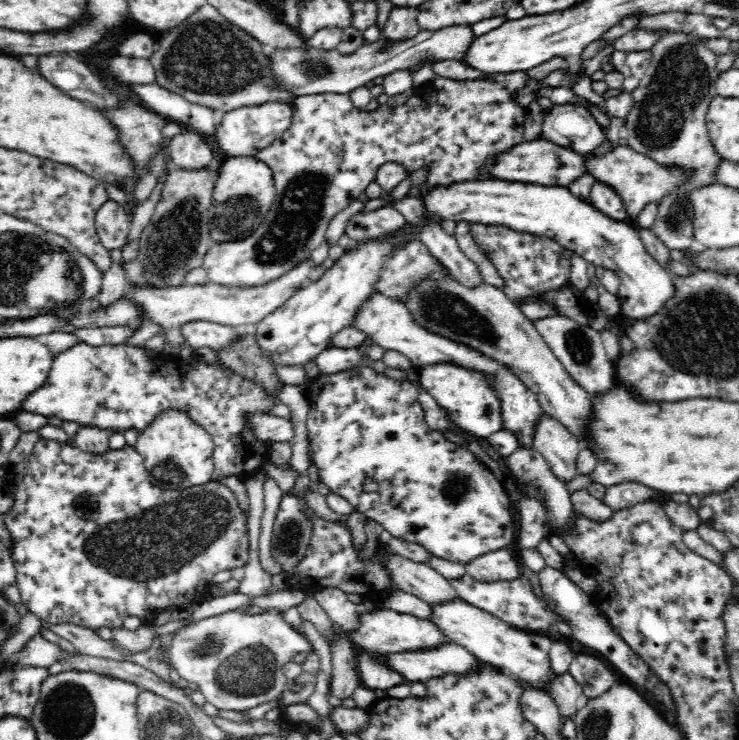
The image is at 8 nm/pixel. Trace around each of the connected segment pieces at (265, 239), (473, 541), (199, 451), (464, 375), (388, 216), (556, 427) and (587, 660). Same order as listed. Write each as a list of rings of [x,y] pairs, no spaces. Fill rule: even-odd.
[[[526,71],[496,73],[470,80],[436,76],[430,86],[416,90],[416,94],[402,105],[390,107],[384,103],[372,111],[356,109],[348,94],[322,92],[296,97],[291,102],[293,111],[288,130],[254,156],[272,169],[276,190],[273,204],[248,238],[211,243],[202,266],[209,282],[238,288],[264,286],[311,258],[312,251],[325,240],[331,218],[375,182],[378,168],[386,162],[401,164],[410,171],[428,170],[426,183],[430,189],[492,179],[484,169],[486,160],[504,154],[524,139],[525,107],[514,101],[512,94],[528,86],[530,81]]]
[[[360,364],[353,369],[348,369],[334,374],[320,373],[311,379],[309,386],[310,411],[307,417],[308,438],[310,444],[310,463],[314,463],[318,469],[321,482],[324,482],[331,492],[343,496],[351,504],[352,508],[362,512],[367,519],[376,521],[385,529],[386,536],[401,538],[408,542],[416,542],[424,546],[432,556],[440,557],[450,562],[459,562],[465,565],[478,556],[485,555],[493,550],[503,549],[512,544],[518,532],[518,515],[515,506],[508,499],[508,495],[502,485],[499,475],[490,470],[484,463],[477,460],[466,447],[456,446],[450,442],[444,434],[430,429],[426,423],[425,413],[418,401],[419,386],[409,380],[396,380],[378,373],[366,364]],[[366,480],[376,480],[378,489],[374,492],[364,491]]]
[[[166,410],[144,432],[137,436],[135,450],[141,455],[143,464],[149,472],[149,480],[161,490],[180,490],[181,488],[196,487],[212,480],[214,473],[213,451],[215,448],[212,436],[202,426],[194,423],[180,410]]]
[[[454,363],[429,364],[417,369],[420,388],[443,408],[451,423],[469,436],[487,438],[503,430],[501,398],[493,389],[492,377]]]
[[[382,206],[367,213],[356,213],[344,228],[352,240],[366,242],[366,240],[380,240],[392,236],[400,228],[404,228],[406,219],[393,206]]]
[[[542,415],[534,424],[532,448],[540,452],[548,462],[549,468],[560,480],[568,482],[578,475],[576,461],[584,448],[574,434],[558,420]]]
[[[575,655],[568,672],[576,679],[588,698],[603,695],[612,685],[619,682],[602,659],[592,655]]]

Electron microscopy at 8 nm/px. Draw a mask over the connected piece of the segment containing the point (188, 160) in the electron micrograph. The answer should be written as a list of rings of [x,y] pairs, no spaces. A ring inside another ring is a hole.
[[[188,128],[171,138],[169,155],[176,168],[184,170],[202,170],[217,160],[203,136]]]

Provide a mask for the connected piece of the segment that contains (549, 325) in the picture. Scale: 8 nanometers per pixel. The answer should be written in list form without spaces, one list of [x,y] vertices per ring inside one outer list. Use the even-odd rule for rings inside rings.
[[[556,315],[544,317],[533,321],[537,328],[538,334],[546,341],[556,358],[561,361],[562,365],[570,377],[576,381],[579,386],[586,389],[591,395],[600,397],[608,393],[617,383],[615,378],[615,362],[608,359],[608,354],[602,345],[600,331],[596,331],[576,320]]]

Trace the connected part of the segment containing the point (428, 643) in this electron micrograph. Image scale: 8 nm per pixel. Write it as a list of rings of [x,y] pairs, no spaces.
[[[383,606],[373,611],[370,608],[370,611],[362,613],[357,629],[350,631],[347,636],[358,648],[383,655],[429,649],[444,643],[452,643],[451,638],[446,636],[431,620],[420,619],[412,614],[401,614],[392,609],[385,609]]]

